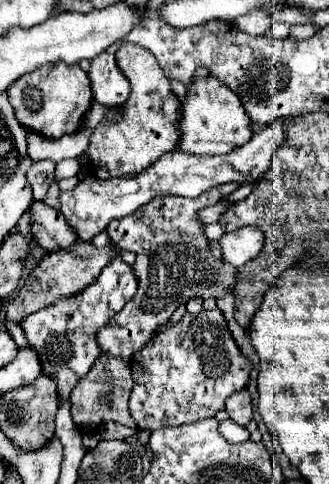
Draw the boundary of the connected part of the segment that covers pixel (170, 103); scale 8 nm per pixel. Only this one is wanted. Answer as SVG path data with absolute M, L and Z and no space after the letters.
M122 43L116 53L118 67L132 83L132 93L124 103L124 119L120 123L102 123L90 137L86 157L90 161L92 173L100 179L136 175L148 169L164 153L172 153L180 143L180 115L182 103L172 93L164 71L152 53L136 43Z

